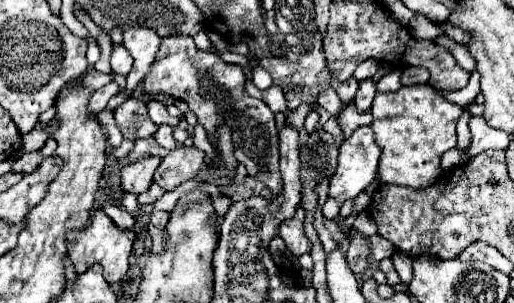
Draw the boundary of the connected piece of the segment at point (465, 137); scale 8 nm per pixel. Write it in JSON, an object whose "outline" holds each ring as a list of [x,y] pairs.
{"outline":[[[466,112],[460,122],[458,122],[458,146],[462,152],[468,150],[470,142],[472,142],[472,134],[470,134],[470,128],[468,128],[468,120],[470,120],[470,112]]]}

